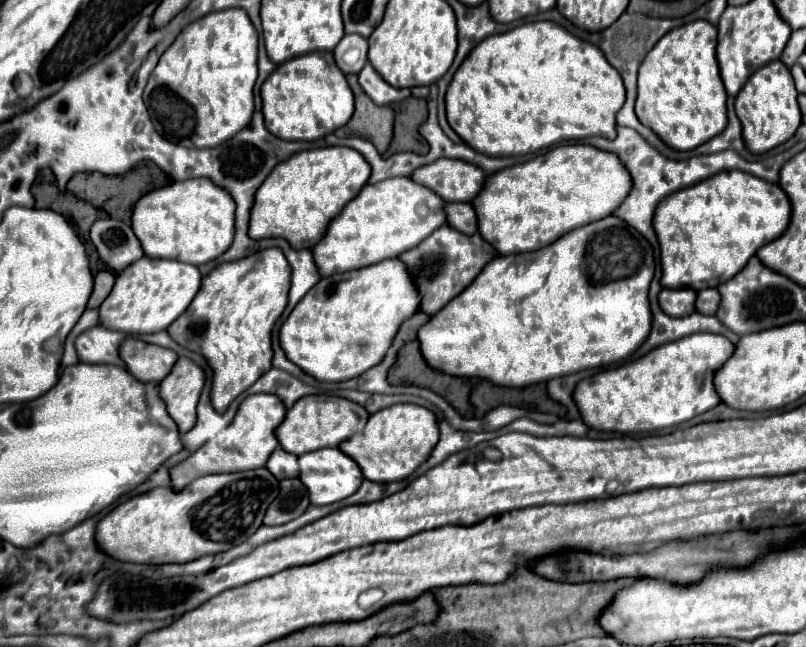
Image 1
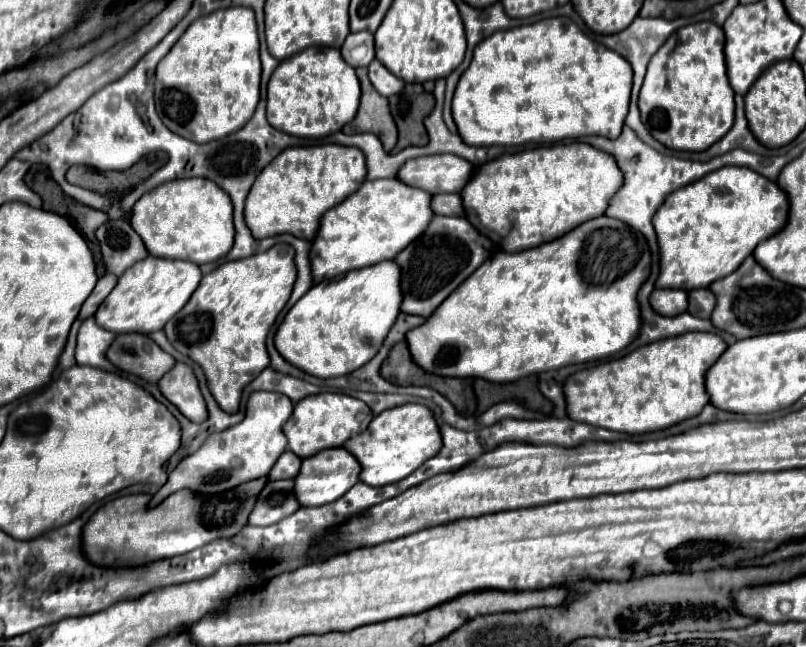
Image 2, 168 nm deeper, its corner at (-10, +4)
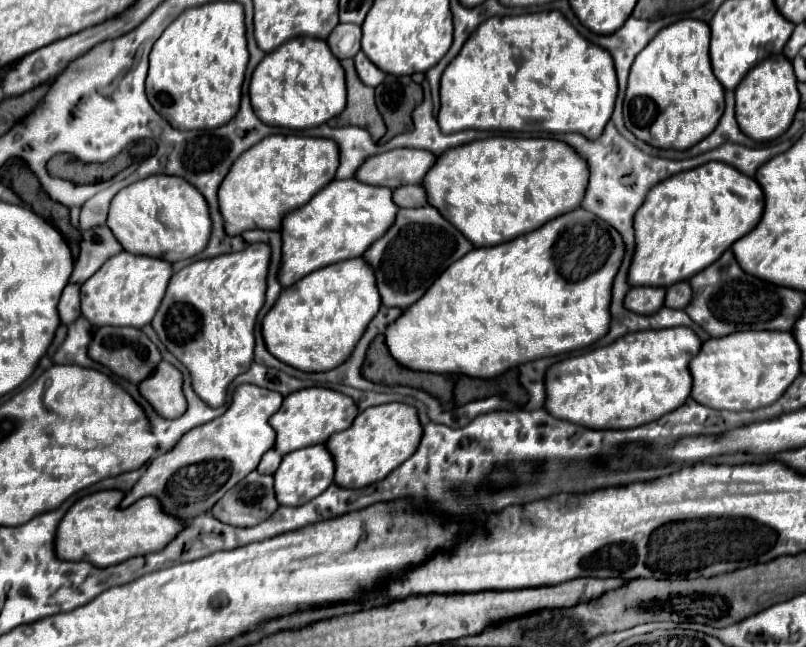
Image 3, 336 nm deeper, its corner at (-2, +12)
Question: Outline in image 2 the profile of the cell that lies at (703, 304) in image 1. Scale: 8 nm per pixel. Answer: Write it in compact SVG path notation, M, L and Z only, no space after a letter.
M698 289L688 293L688 311L690 315L698 315L698 319L710 319L714 303L716 299L708 289Z

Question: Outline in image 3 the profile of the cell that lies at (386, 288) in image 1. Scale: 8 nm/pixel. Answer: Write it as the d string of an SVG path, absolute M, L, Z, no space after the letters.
M348 259L312 271L294 287L286 287L262 321L268 351L294 369L314 373L342 365L380 309L378 285L366 259Z

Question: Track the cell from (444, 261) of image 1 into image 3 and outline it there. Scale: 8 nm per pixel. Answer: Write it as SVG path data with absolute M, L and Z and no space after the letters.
M418 207L402 209L390 231L364 253L364 259L376 271L382 303L386 307L408 309L430 289L434 279L438 279L450 263L456 263L472 249L474 245L452 223L448 223L436 207Z

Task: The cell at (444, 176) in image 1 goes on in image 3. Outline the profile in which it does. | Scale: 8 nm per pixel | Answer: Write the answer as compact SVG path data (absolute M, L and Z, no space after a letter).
M394 149L374 157L368 157L356 173L356 179L368 185L382 187L402 187L412 183L422 183L430 167L436 163L432 151L422 149Z

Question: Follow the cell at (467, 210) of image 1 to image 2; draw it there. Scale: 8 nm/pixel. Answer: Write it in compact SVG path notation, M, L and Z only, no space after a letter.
M434 195L430 207L436 215L462 215L462 201L460 195Z

